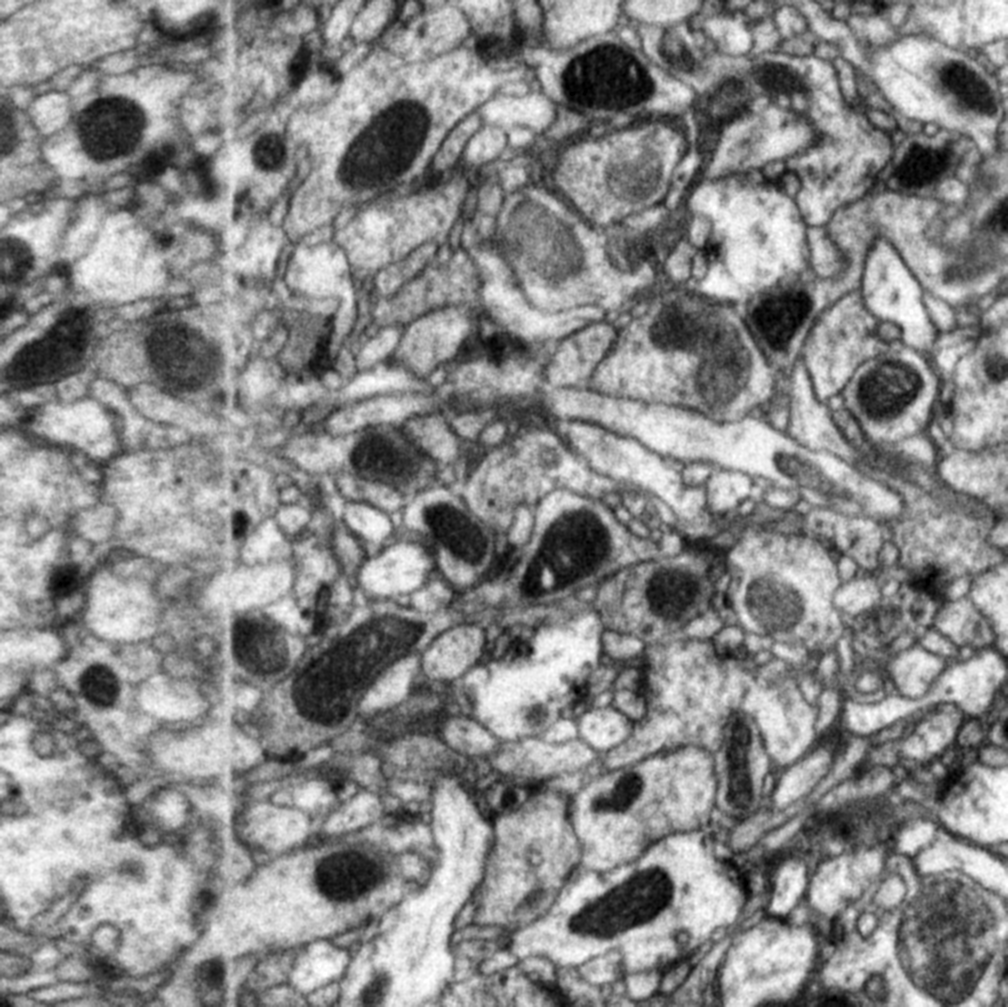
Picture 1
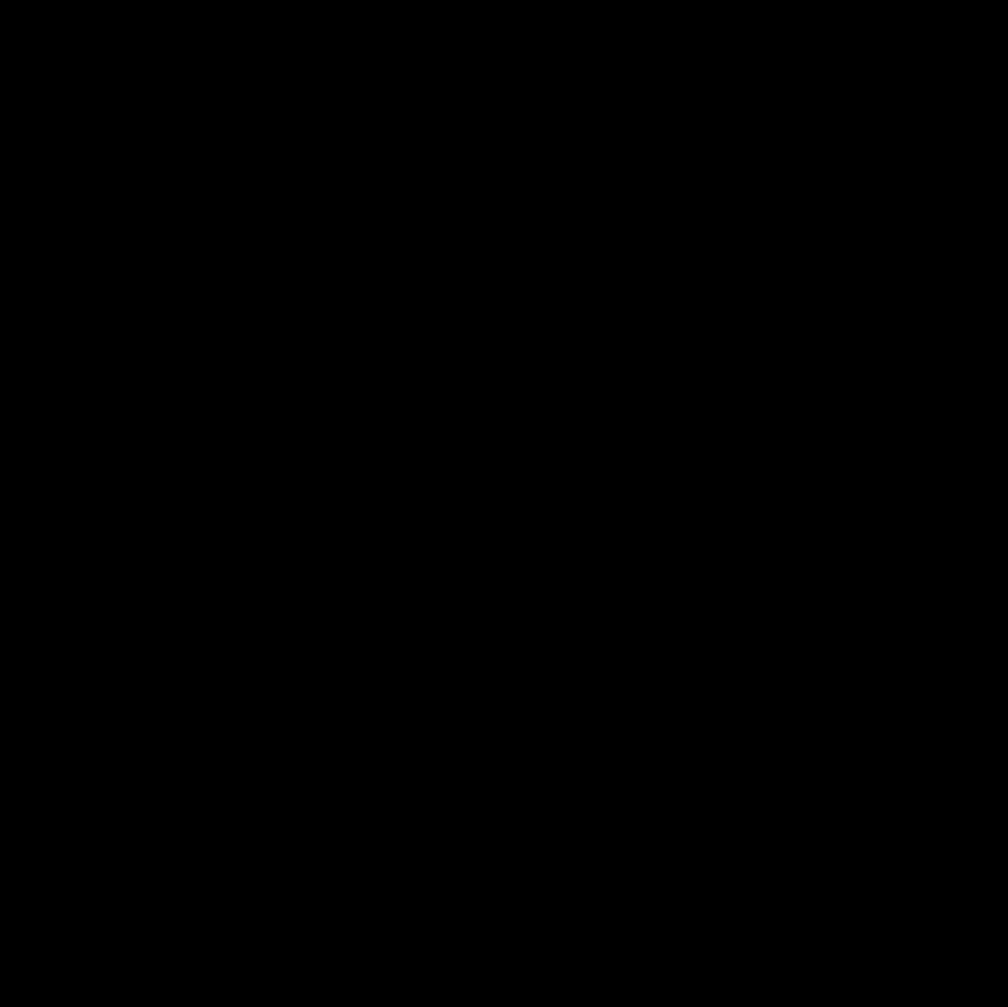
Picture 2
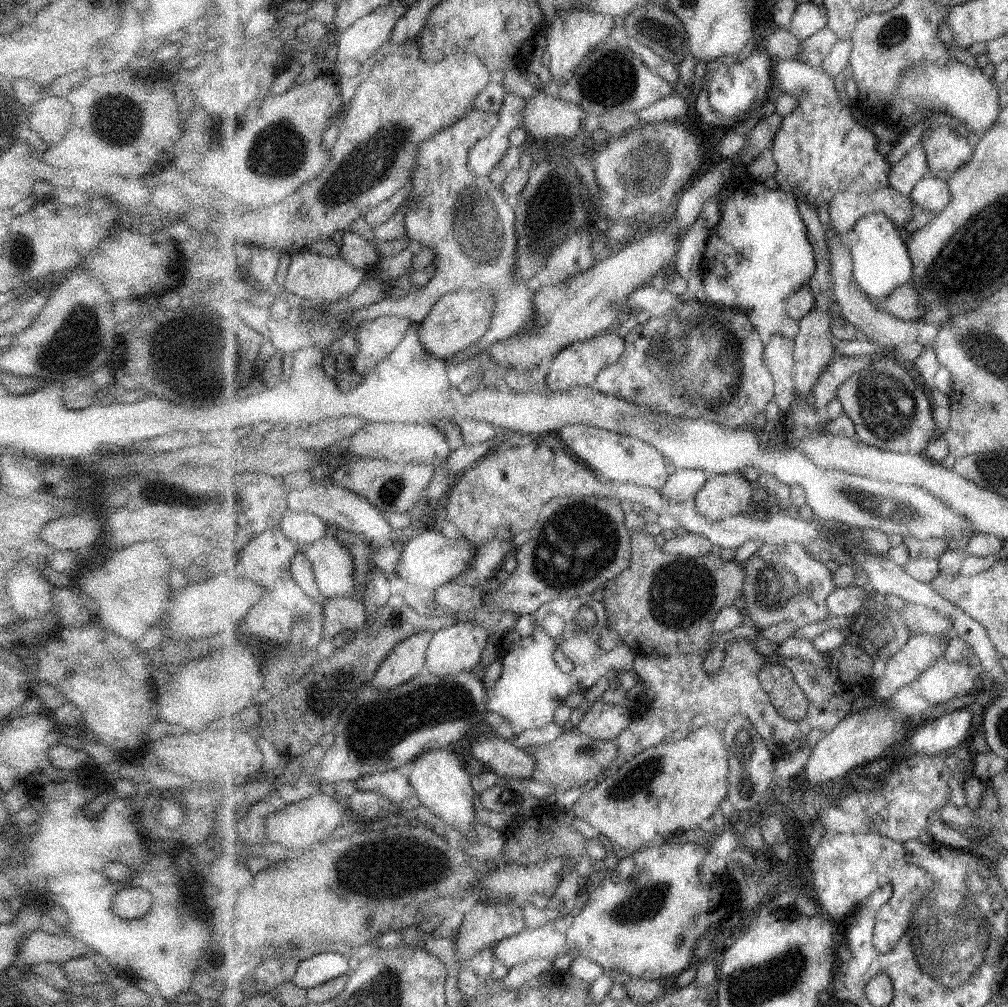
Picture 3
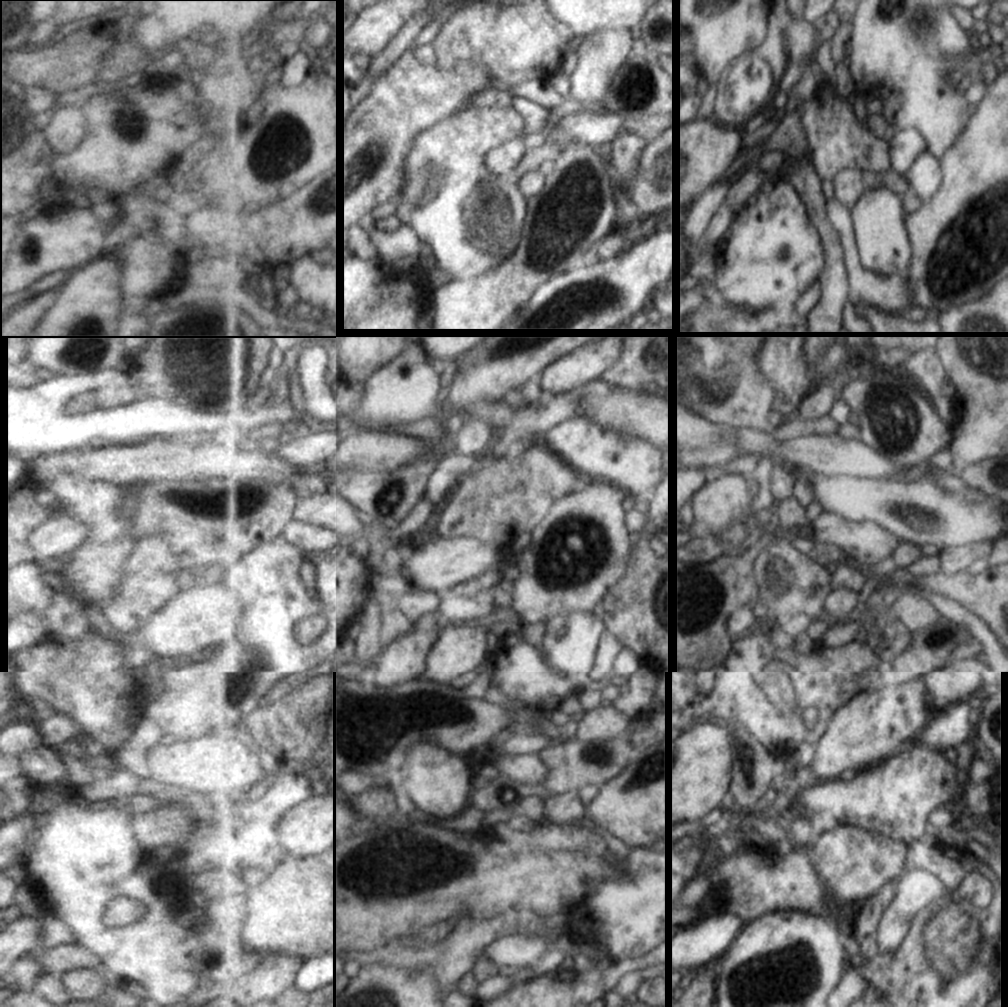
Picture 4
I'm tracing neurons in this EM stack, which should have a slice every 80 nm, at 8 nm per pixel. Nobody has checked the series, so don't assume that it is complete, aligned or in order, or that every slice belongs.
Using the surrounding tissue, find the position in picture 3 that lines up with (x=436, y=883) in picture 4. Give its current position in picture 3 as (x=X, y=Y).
(x=437, y=883)

